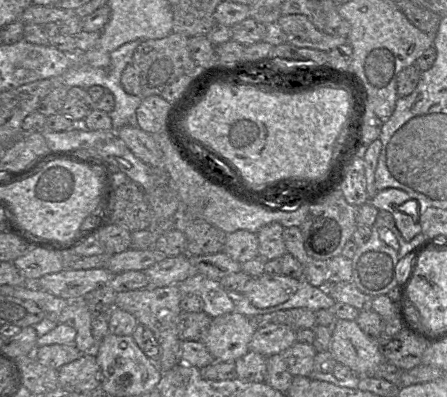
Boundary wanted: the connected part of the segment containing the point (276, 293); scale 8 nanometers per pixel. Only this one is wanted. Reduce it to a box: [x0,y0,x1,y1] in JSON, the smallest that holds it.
[242,274,299,309]

